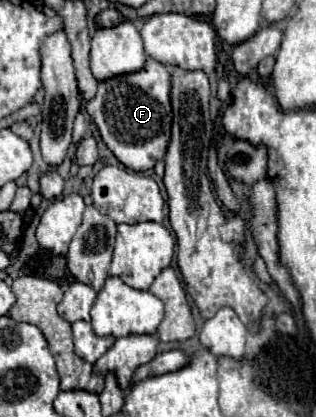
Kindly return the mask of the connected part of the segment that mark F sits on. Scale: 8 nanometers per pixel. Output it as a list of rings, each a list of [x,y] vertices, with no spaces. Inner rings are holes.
[[[148,57],[142,71],[102,81],[96,97],[86,103],[86,111],[98,125],[108,149],[132,171],[150,171],[156,161],[166,155],[172,125],[170,87],[172,81],[168,67]]]

